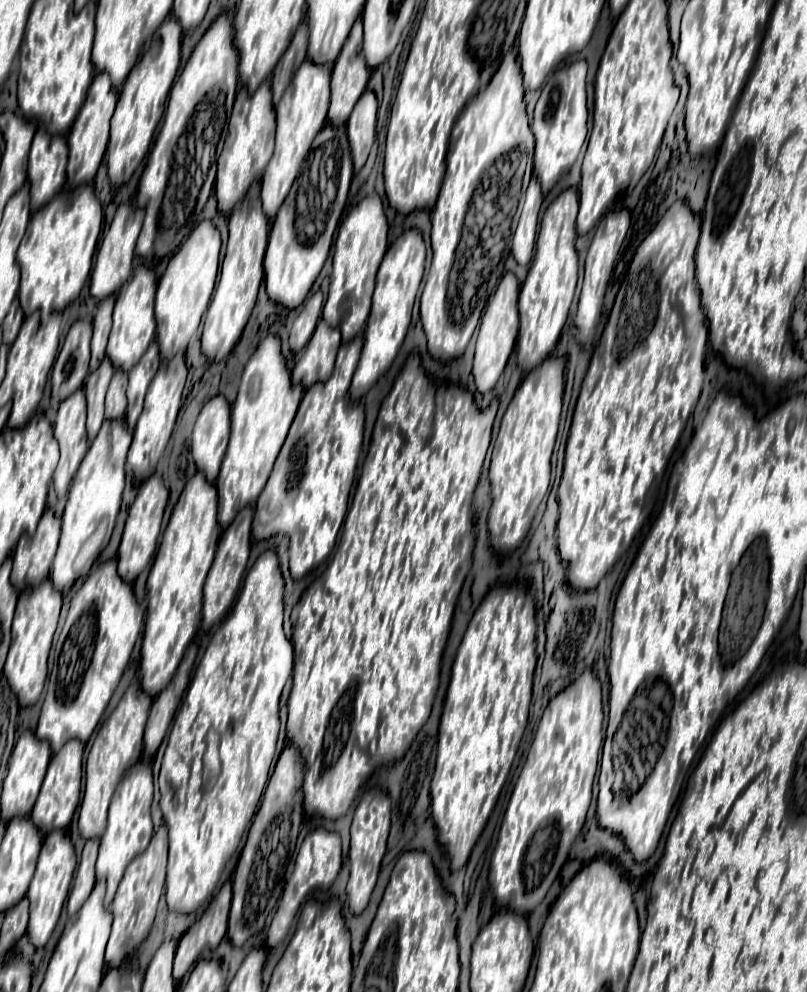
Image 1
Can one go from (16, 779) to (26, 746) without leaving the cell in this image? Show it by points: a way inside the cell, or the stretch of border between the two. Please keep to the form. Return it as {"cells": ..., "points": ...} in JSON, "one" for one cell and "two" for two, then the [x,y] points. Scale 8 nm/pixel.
{"cells":"one","points":[[26,754]]}

